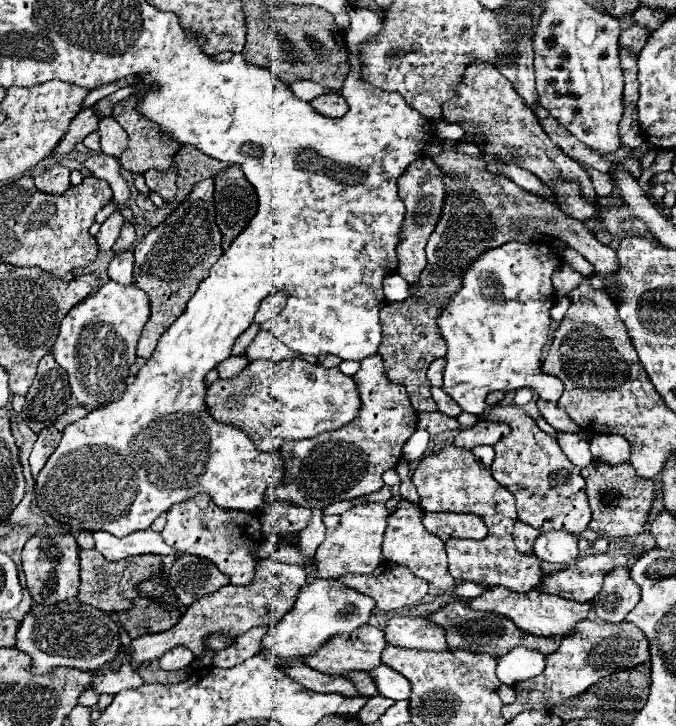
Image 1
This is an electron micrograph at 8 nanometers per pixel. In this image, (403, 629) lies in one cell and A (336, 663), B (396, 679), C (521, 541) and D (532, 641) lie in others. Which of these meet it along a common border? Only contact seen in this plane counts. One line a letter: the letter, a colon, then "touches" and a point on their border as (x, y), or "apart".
A: touches (384, 637)
B: apart
C: apart
D: touches (441, 628)

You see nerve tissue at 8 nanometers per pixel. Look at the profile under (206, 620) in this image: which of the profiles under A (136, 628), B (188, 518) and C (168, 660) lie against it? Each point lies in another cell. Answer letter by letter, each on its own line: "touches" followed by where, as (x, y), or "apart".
A: touches (159, 632)
B: touches (252, 578)
C: touches (175, 647)

